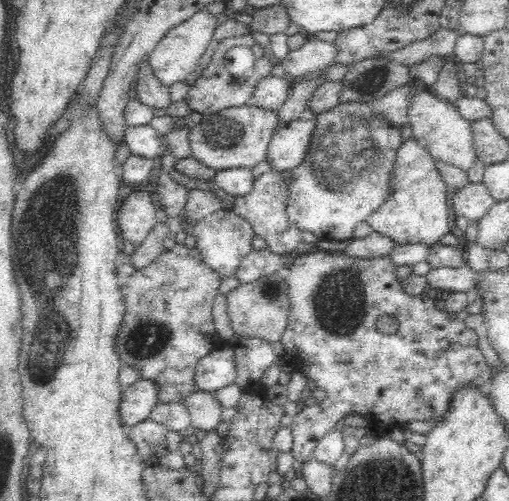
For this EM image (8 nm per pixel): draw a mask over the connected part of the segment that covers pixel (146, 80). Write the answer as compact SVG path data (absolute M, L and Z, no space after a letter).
M143 62L138 67L136 75L137 87L135 87L139 97L138 99L152 110L162 110L164 112L175 102L170 96L170 89L164 86L153 75L153 70L149 67L148 62Z

